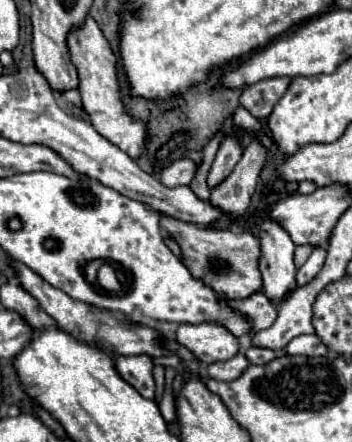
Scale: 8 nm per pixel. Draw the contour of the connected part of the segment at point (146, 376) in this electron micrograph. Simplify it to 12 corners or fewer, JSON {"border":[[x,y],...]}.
{"border":[[115,358],[115,366],[143,398],[155,398],[151,358]]}

